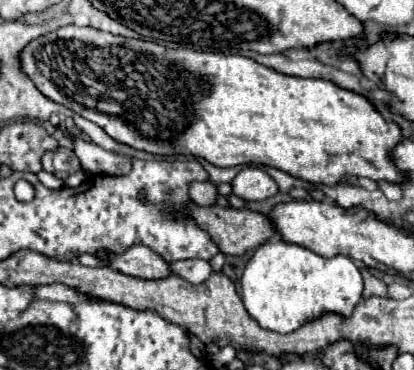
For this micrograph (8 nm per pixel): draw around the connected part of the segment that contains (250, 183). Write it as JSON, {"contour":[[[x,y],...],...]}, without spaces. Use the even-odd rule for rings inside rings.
{"contour":[[[258,167],[242,169],[232,181],[232,189],[244,201],[264,201],[278,193],[276,181]]]}

